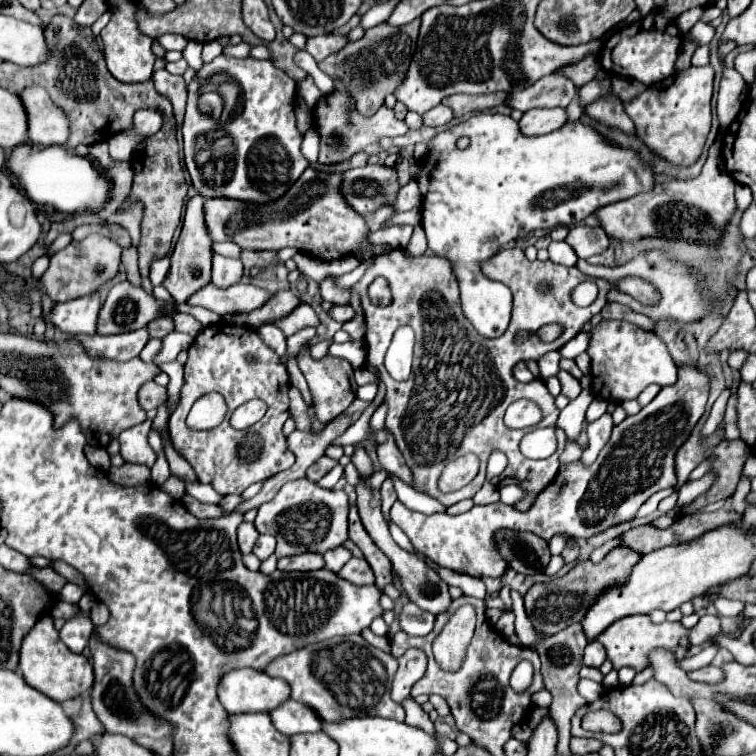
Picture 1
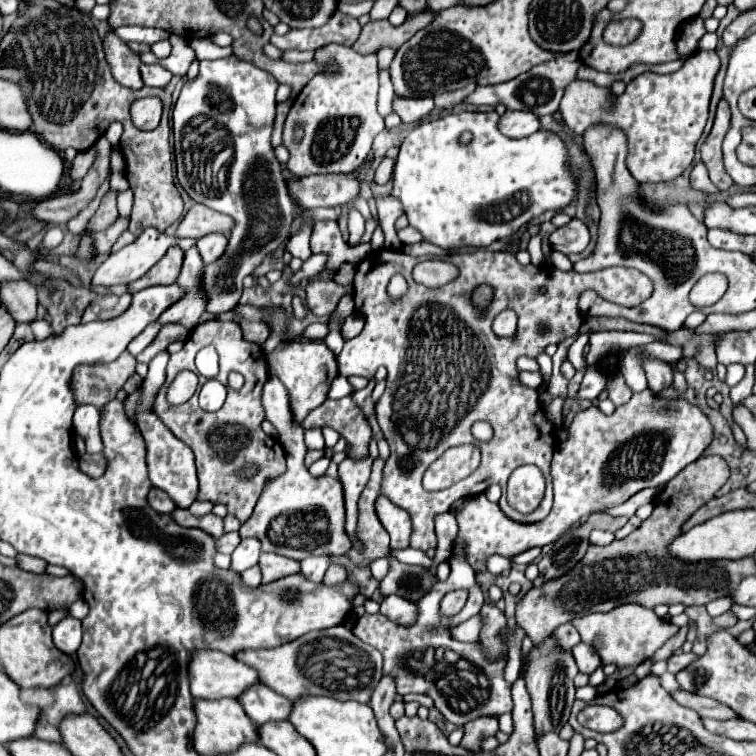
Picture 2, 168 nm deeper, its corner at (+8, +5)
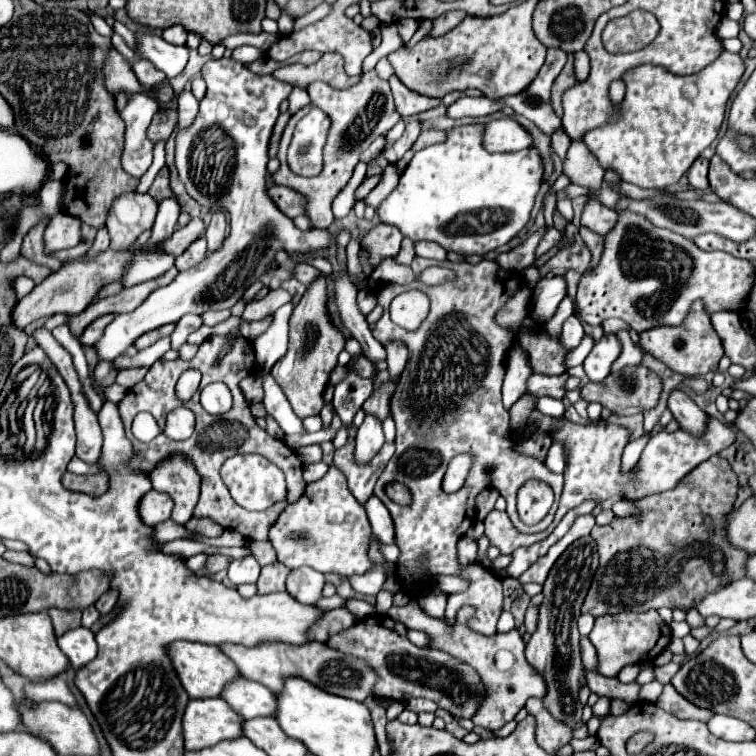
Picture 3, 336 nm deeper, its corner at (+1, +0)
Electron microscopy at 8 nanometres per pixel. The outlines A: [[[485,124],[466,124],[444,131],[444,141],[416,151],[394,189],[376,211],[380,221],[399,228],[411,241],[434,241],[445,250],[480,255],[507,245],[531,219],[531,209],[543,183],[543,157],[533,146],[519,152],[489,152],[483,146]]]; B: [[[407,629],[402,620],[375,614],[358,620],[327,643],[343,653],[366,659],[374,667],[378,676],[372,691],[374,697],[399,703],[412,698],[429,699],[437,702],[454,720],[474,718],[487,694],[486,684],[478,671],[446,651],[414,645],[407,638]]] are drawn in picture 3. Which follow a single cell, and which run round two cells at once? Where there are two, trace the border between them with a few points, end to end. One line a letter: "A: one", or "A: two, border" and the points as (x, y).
A: one
B: one

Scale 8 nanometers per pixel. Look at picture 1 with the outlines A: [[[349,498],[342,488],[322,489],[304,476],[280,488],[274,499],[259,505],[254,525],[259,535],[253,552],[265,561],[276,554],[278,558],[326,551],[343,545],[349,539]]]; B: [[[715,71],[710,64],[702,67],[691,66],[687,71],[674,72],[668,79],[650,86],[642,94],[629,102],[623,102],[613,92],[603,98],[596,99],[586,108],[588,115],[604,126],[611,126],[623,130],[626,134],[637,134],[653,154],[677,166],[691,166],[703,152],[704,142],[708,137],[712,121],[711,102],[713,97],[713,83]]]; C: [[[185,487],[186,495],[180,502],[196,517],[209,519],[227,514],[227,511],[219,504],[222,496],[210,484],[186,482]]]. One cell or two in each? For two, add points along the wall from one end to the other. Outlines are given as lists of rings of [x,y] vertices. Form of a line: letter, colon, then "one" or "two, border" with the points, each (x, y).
A: two, border (261, 534), (270, 534), (275, 539), (275, 553)
B: two, border (623, 102), (623, 109), (633, 123), (635, 133)
C: two, border (186, 494), (197, 498), (201, 502), (215, 502), (218, 504)

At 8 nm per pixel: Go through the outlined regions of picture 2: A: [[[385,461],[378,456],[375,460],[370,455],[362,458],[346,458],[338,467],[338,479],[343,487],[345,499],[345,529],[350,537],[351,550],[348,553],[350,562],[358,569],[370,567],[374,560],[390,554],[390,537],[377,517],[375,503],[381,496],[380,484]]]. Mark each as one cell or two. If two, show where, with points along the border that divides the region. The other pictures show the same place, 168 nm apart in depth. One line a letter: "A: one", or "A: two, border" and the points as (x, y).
A: two, border (373, 460), (370, 477), (361, 490), (356, 504), (354, 532), (360, 546), (351, 547)

